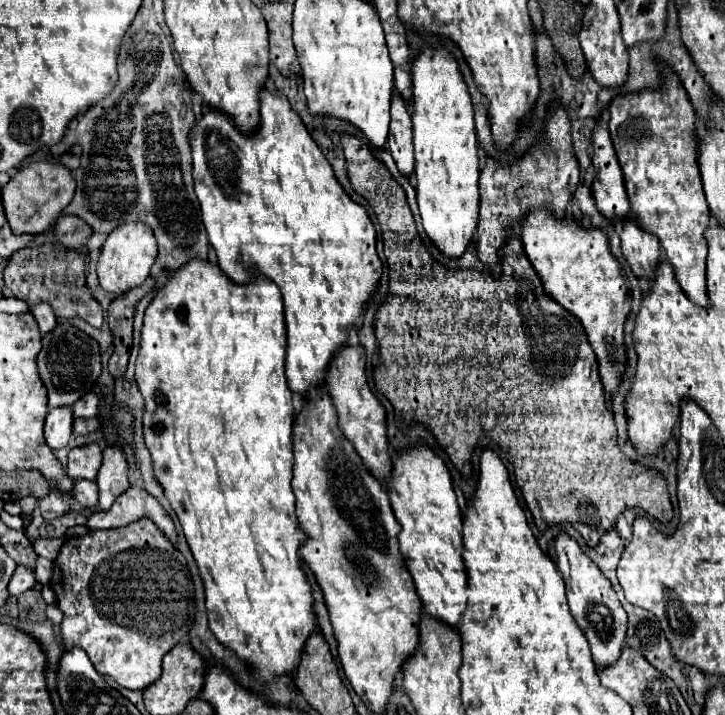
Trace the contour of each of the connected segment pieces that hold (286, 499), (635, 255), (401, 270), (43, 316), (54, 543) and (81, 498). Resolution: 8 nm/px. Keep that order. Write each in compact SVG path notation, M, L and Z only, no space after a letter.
M190 258L186 266L178 268L168 278L164 288L160 288L154 300L148 304L144 314L140 354L136 360L136 384L146 402L146 410L144 410L146 446L154 460L154 474L162 484L174 512L180 518L184 536L198 564L198 570L206 588L206 608L208 608L210 630L224 646L234 650L238 658L252 664L256 670L256 676L266 680L272 680L274 676L284 672L294 672L298 668L300 652L306 644L308 634L318 630L318 624L312 612L310 584L304 578L300 556L298 556L298 548L306 536L302 536L302 530L298 528L296 514L294 514L294 494L290 488L292 464L294 464L294 456L292 456L294 406L292 406L292 392L284 376L284 358L286 358L286 326L284 326L282 294L278 286L262 274L256 274L254 282L236 284L220 270L218 264L212 264L200 258Z
M626 218L622 222L620 238L622 238L622 254L632 272L636 276L652 280L654 268L662 256L658 238L654 238L654 234L650 232L644 232L632 218Z
M342 132L340 134L340 142L342 142L344 154L346 154L350 184L352 184L352 188L360 196L364 196L372 204L372 208L374 208L374 212L378 216L378 222L380 222L380 230L382 230L384 254L386 254L388 276L390 276L388 278L390 280L390 294L388 294L388 298L376 310L374 330L376 330L376 340L378 340L378 348L380 348L380 364L372 372L374 372L374 384L376 384L378 392L384 394L390 400L390 404L394 406L396 414L404 422L412 422L412 420L424 422L430 428L430 432L436 436L438 444L446 450L446 454L450 456L452 464L464 476L470 476L470 472L472 472L472 468L470 468L468 462L470 462L470 454L472 454L472 450L474 450L474 446L478 442L486 440L486 442L498 444L500 450L504 452L506 460L512 462L512 466L516 470L516 484L520 486L520 490L524 494L524 500L526 500L526 506L532 512L534 522L536 522L536 526L540 530L544 530L548 524L566 520L566 522L570 522L582 534L582 538L588 542L588 546L596 546L600 542L600 536L606 530L614 528L616 518L618 518L618 514L624 512L624 508L638 506L646 514L654 516L656 520L670 522L672 520L672 504L670 504L670 498L668 498L668 484L666 484L664 474L660 470L656 470L656 468L648 468L644 464L638 464L638 462L630 460L620 450L618 436L616 436L616 426L614 426L614 416L606 408L602 380L600 380L600 374L598 374L596 354L594 354L590 342L588 342L588 336L584 332L584 326L578 322L578 318L574 314L570 314L566 308L562 308L554 298L546 296L544 284L542 284L538 272L534 270L534 266L530 264L520 238L514 232L510 232L510 236L508 236L508 240L506 240L506 244L502 248L502 260L504 260L504 264L512 264L512 280L502 280L502 276L496 278L492 274L492 270L488 270L488 268L486 270L476 270L476 268L452 270L452 268L446 268L444 264L440 264L438 260L434 260L430 256L430 250L424 246L424 242L422 242L422 238L420 238L420 234L416 230L416 224L414 224L414 218L412 218L412 212L410 212L410 206L406 202L406 194L404 194L402 186L394 180L394 176L390 174L390 170L378 158L374 158L374 154L370 152L370 146L366 142L360 142L356 136L352 136L348 132Z
M46 304L34 306L34 310L30 310L30 312L34 314L34 318L36 318L42 334L48 334L50 330L54 330L54 326L56 326L56 316L54 316L54 312L50 310L50 306L46 306Z
M34 538L32 540L32 546L34 546L36 554L44 556L48 560L54 560L58 556L58 550L60 550L62 544L64 544L62 538Z
M78 480L72 490L72 498L88 508L94 508L98 504L98 486L94 482Z

